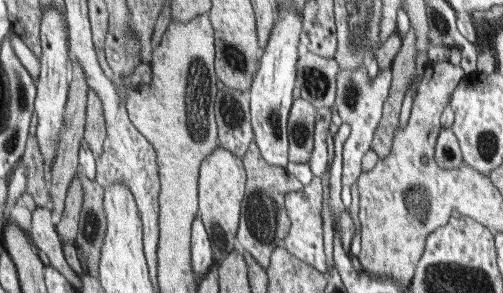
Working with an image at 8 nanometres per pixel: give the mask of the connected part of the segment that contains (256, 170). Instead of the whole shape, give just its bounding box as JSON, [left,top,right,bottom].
[237,142,303,271]

